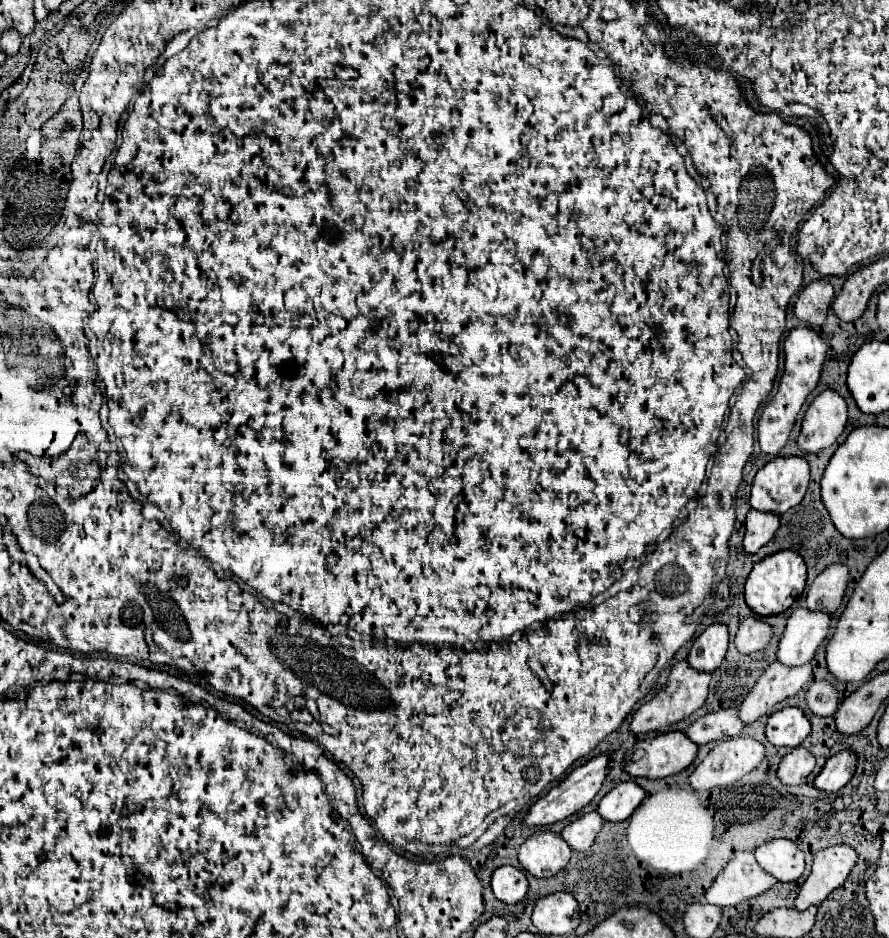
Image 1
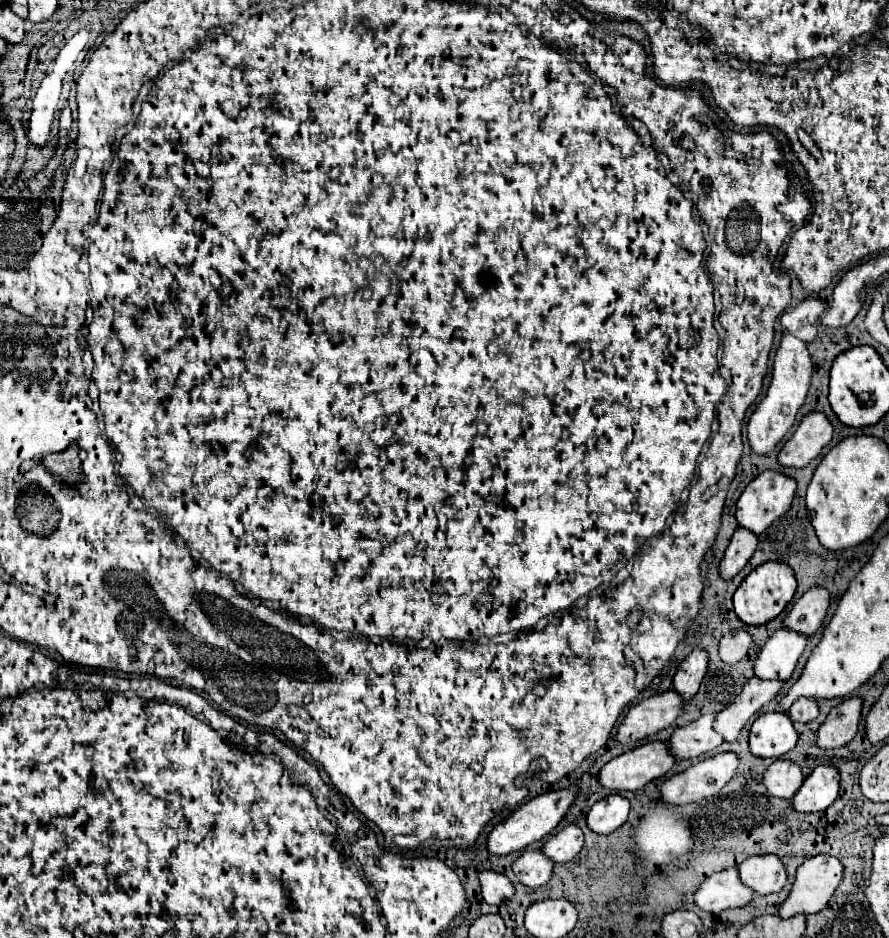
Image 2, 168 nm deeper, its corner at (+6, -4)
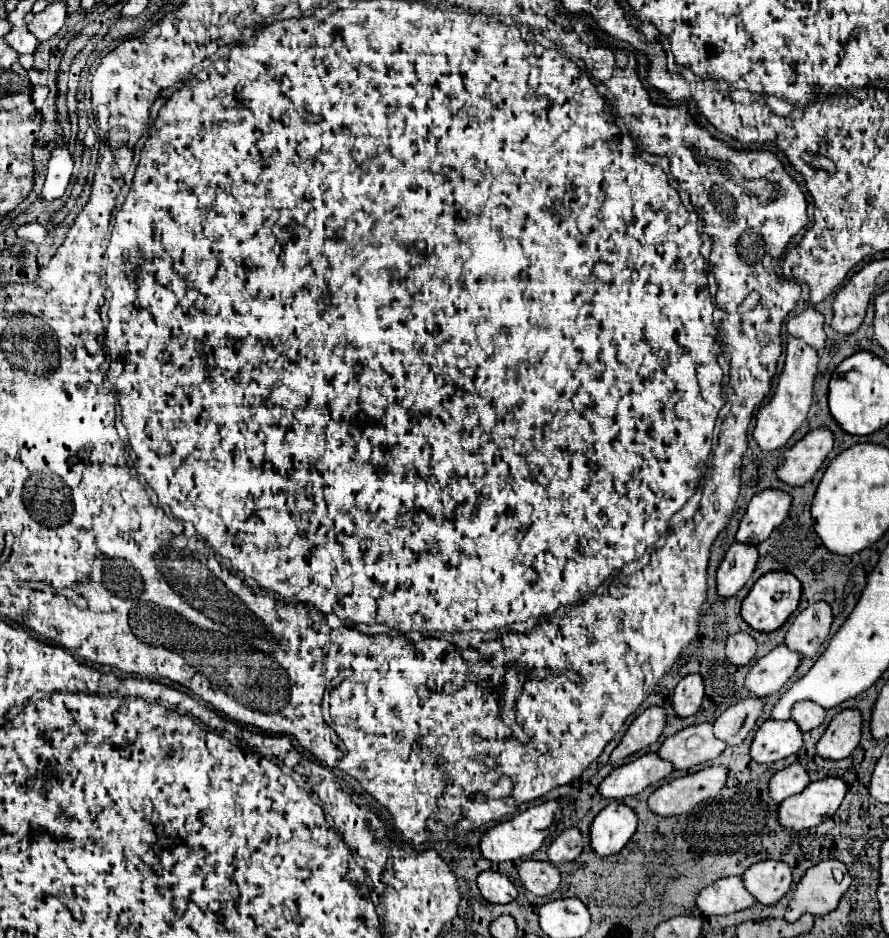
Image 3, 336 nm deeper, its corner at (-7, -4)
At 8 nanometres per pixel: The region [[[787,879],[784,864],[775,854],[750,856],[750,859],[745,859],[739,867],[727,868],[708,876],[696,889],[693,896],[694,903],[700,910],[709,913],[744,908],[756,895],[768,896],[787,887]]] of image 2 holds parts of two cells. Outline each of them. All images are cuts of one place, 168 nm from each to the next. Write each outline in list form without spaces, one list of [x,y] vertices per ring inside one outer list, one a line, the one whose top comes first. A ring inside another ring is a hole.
[[[775,854],[750,856],[739,865],[740,883],[754,895],[768,896],[787,887],[787,871]]]
[[[735,867],[708,876],[693,898],[700,910],[721,913],[727,909],[744,908],[754,896],[753,891],[740,883],[738,867]]]

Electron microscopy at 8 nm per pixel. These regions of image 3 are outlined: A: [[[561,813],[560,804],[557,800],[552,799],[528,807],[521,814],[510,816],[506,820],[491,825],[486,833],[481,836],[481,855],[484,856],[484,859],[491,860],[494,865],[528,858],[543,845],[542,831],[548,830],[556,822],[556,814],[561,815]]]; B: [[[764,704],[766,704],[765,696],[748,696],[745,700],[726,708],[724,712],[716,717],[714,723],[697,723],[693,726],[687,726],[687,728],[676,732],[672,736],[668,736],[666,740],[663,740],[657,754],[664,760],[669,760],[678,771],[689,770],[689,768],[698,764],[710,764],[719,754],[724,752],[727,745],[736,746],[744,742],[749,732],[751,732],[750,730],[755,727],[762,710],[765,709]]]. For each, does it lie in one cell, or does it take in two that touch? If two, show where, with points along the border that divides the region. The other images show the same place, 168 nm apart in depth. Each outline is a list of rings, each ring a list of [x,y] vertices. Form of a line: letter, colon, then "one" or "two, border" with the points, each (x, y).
A: one
B: two, border (713, 723), (713, 734), (727, 744)

